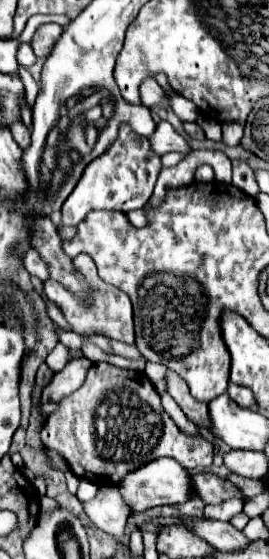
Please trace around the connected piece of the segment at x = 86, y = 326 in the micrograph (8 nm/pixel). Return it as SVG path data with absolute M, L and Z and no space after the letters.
M78 254L74 258L74 264L76 264L76 270L88 278L88 282L92 284L94 292L92 292L92 300L90 300L90 306L86 308L84 304L72 300L72 296L68 296L68 292L64 292L64 288L60 288L60 284L56 284L54 280L46 280L44 282L44 292L48 294L48 298L52 298L56 304L60 304L62 308L62 314L64 318L70 322L70 326L80 332L80 334L94 334L94 332L102 332L104 336L112 338L112 340L120 340L120 342L126 342L126 344L134 344L134 324L132 324L132 304L130 304L130 298L118 290L116 286L112 284L106 284L104 280L100 280L98 272L96 272L96 264L94 260L88 256L88 254Z

